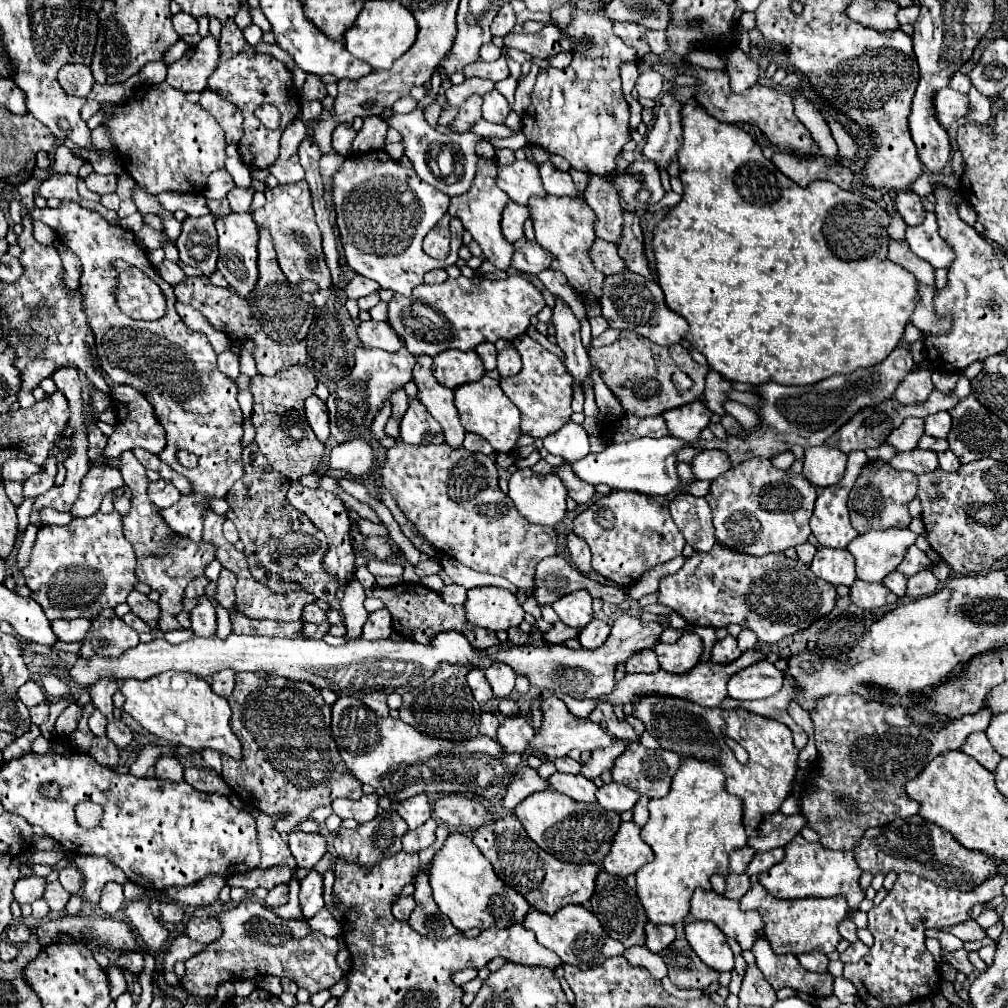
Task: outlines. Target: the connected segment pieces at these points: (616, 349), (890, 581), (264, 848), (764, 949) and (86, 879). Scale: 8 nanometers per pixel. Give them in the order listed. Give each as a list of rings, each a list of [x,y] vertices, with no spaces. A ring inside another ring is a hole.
[[[623,330],[619,340],[611,346],[591,348],[589,358],[601,370],[605,384],[621,402],[623,410],[637,416],[659,416],[667,410],[699,400],[705,386],[705,374],[709,372],[709,366],[695,364],[689,352],[681,344],[675,344],[669,348],[657,346],[649,338],[643,338],[633,330]],[[675,370],[683,370],[685,374],[689,374],[689,378],[695,382],[693,388],[677,390],[671,382],[671,376]]]
[[[891,572],[889,576],[883,578],[883,584],[885,584],[891,592],[895,592],[899,598],[905,596],[905,584],[907,584],[907,578],[905,578],[901,572]]]
[[[245,806],[245,810],[257,820],[257,832],[259,832],[259,848],[261,848],[261,866],[289,866],[295,868],[295,858],[283,840],[283,836],[275,830],[277,814],[265,814],[253,806]]]
[[[761,938],[761,942],[757,942],[757,946],[753,946],[751,952],[757,958],[757,968],[763,972],[765,980],[775,990],[789,986],[797,992],[805,992],[805,994],[811,994],[817,998],[831,996],[833,976],[829,972],[825,972],[825,974],[809,972],[799,964],[797,956],[793,956],[793,954],[777,956],[767,938]]]
[[[75,856],[75,866],[83,874],[83,900],[87,904],[99,904],[101,890],[107,882],[117,882],[124,885],[127,882],[125,874],[113,866],[107,858],[97,856]]]

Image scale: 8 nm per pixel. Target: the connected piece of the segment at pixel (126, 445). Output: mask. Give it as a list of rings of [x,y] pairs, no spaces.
[[[113,386],[111,390],[111,398],[117,408],[117,424],[115,424],[115,432],[109,438],[105,450],[103,450],[103,458],[113,458],[119,456],[121,452],[129,450],[129,448],[145,448],[153,454],[159,454],[165,446],[167,446],[167,438],[165,438],[165,428],[161,426],[161,422],[155,416],[155,410],[151,406],[151,402],[145,398],[143,392],[131,388],[131,386]]]

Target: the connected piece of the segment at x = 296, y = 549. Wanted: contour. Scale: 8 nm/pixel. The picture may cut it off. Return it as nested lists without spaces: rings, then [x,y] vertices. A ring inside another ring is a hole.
[[[249,444],[243,450],[243,478],[233,484],[225,500],[229,502],[227,518],[235,522],[239,538],[245,544],[251,574],[269,586],[277,594],[289,594],[295,590],[311,592],[315,598],[335,604],[339,584],[321,566],[325,552],[329,550],[325,534],[299,510],[295,510],[285,498],[291,482],[273,470],[257,444]]]

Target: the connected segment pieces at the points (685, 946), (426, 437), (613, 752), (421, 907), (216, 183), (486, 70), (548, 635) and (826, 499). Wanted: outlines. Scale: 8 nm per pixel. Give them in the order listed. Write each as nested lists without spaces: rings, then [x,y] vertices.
[[[677,930],[677,940],[661,956],[669,968],[669,980],[677,988],[705,990],[711,982],[719,980],[719,972],[705,966],[693,952],[683,930]]]
[[[417,400],[409,402],[409,410],[401,420],[399,438],[407,444],[443,444],[441,426],[437,426],[437,420]]]
[[[615,740],[609,750],[595,750],[595,752],[591,754],[589,764],[583,764],[581,774],[583,774],[585,778],[591,778],[591,780],[597,778],[597,776],[601,776],[601,772],[613,768],[613,762],[617,760],[617,756],[623,754],[623,750],[625,750],[625,746],[623,746],[621,740]]]
[[[427,870],[423,874],[419,874],[419,878],[417,878],[417,888],[415,888],[413,898],[417,902],[417,908],[409,916],[409,924],[413,926],[413,930],[417,930],[421,936],[431,938],[431,940],[451,938],[453,934],[459,934],[459,930],[449,922],[449,918],[445,918],[439,912],[433,896],[431,896]]]
[[[225,168],[215,170],[209,180],[207,180],[207,188],[205,188],[205,198],[213,198],[213,200],[221,200],[227,196],[227,192],[235,186],[231,174]]]
[[[499,58],[495,62],[483,62],[483,60],[477,60],[469,66],[463,68],[463,74],[465,78],[473,78],[473,76],[479,76],[479,78],[489,78],[493,82],[499,82],[503,78],[509,76],[509,66],[507,66],[507,60],[505,58]]]
[[[555,622],[553,628],[549,628],[547,632],[543,632],[543,638],[551,644],[563,644],[565,640],[569,638],[577,638],[579,636],[579,630],[577,628],[571,628],[571,626],[565,626],[563,622]]]
[[[851,452],[849,454],[849,462],[847,462],[847,472],[845,476],[841,478],[841,482],[821,490],[817,502],[815,502],[815,512],[811,516],[811,530],[813,530],[813,536],[819,540],[821,546],[827,546],[827,548],[847,548],[847,544],[857,536],[857,532],[853,530],[851,522],[849,522],[849,508],[847,508],[847,496],[849,496],[849,490],[857,478],[857,474],[861,472],[863,464],[867,462],[867,454],[865,452]]]

